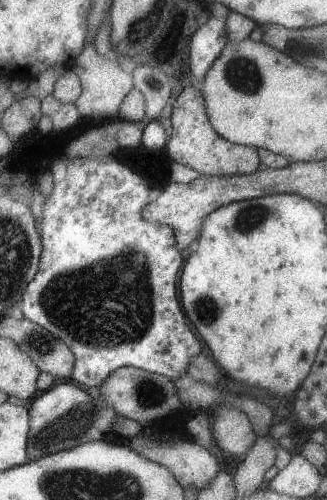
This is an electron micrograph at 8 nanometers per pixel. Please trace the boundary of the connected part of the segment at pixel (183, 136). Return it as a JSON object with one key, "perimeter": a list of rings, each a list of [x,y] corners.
{"perimeter":[[[193,86],[183,88],[175,98],[172,103],[170,123],[171,135],[167,137],[163,147],[173,161],[207,176],[248,175],[257,170],[259,164],[257,149],[230,143],[219,136],[209,124],[202,92],[195,90]]]}

